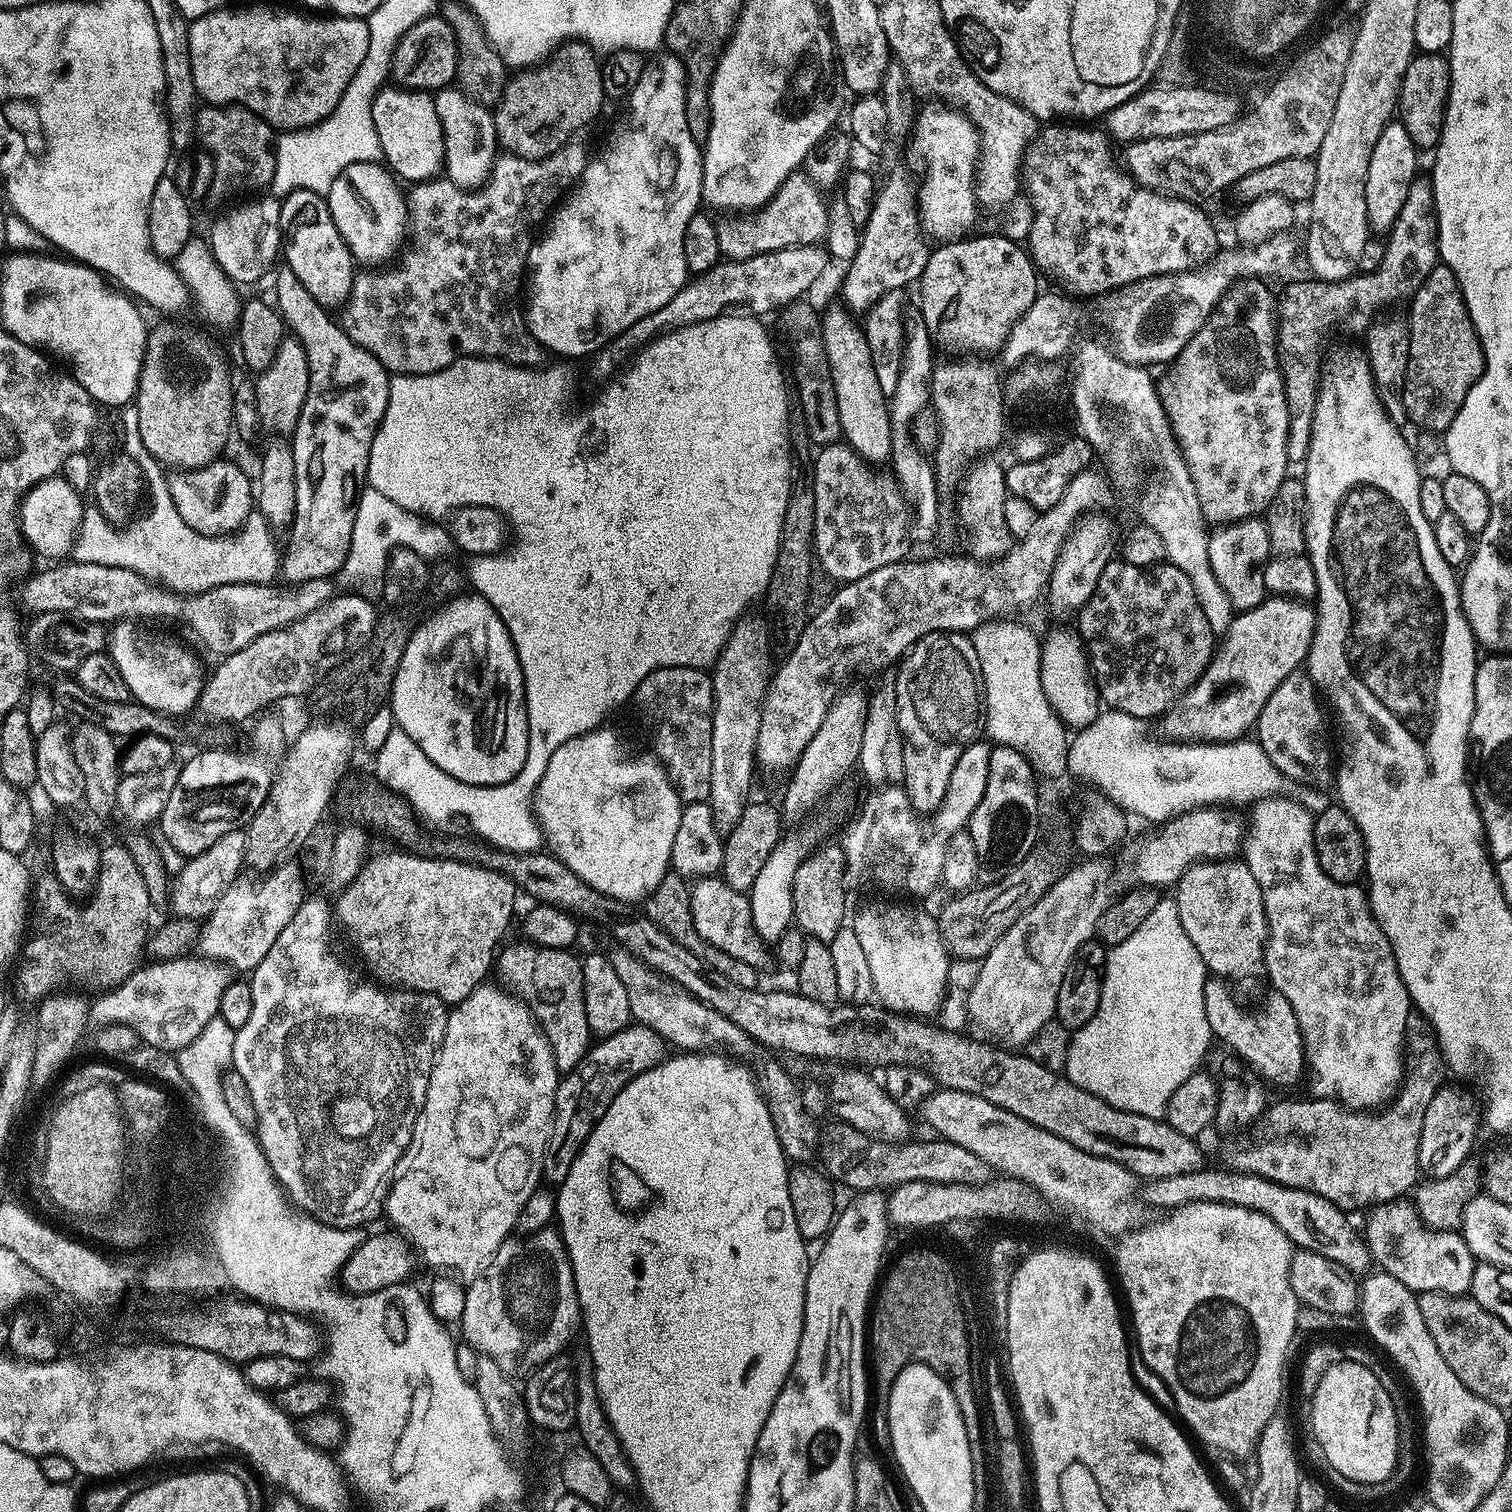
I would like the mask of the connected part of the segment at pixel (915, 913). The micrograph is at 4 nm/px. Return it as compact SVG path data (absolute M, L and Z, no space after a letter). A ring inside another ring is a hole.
M880 900L877 904L868 904L856 916L854 927L858 934L858 942L862 942L862 950L866 950L866 958L870 962L870 978L875 995L880 996L879 1003L883 1007L897 1013L907 1014L913 1018L932 1018L944 1000L944 991L948 988L948 960L950 953L944 943L944 936L935 915L932 916L924 908L915 908L915 903L887 904Z

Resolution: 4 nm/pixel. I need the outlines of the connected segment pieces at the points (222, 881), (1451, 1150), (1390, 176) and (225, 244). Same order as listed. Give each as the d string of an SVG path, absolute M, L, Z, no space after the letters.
M237 830L230 834L222 834L210 850L191 857L175 873L170 884L170 908L173 908L177 917L185 920L195 920L208 917L214 905L226 894L226 890L241 875L240 867L246 864L246 853L248 851L248 837L243 831Z
M1442 1086L1434 1094L1426 1110L1426 1119L1422 1121L1422 1134L1418 1138L1419 1171L1433 1180L1446 1178L1446 1174L1454 1174L1454 1170L1469 1163L1471 1156L1468 1155L1476 1144L1476 1131L1482 1128L1477 1101L1472 1101L1464 1092L1455 1092L1448 1087Z
M1390 122L1378 134L1378 142L1374 142L1374 150L1370 154L1370 166L1366 170L1366 214L1368 227L1373 233L1391 232L1398 218L1398 210L1406 203L1406 194L1412 183L1418 179L1416 172L1416 143L1406 134L1406 126L1399 122Z
M271 194L264 195L235 203L238 205L222 213L213 222L206 238L219 268L240 286L258 281L282 250L281 199Z

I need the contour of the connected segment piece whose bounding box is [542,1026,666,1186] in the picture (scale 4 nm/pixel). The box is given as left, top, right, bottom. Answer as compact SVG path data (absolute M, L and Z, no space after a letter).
M639 1026L624 1028L618 1034L605 1036L589 1047L588 1053L582 1058L582 1062L578 1062L578 1066L561 1079L556 1091L556 1109L552 1115L552 1129L550 1130L550 1138L546 1142L542 1165L542 1176L547 1183L548 1180L552 1183L552 1186L559 1186L562 1183L574 1162L574 1158L580 1153L580 1147L584 1145L586 1138L594 1130L596 1123L602 1118L602 1114L606 1114L610 1102L614 1102L614 1098L618 1098L621 1090L638 1074L658 1066L664 1059L666 1059L664 1039L654 1030Z

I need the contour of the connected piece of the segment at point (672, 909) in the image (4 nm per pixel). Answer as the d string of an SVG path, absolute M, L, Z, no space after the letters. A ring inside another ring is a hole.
M669 871L668 875L662 878L662 882L658 882L658 886L650 893L648 899L643 901L643 915L649 916L654 923L662 926L662 930L666 930L666 934L670 934L670 938L674 938L674 942L682 942L682 946L686 946L686 950L690 950L698 958L702 958L702 962L711 966L713 972L730 978L730 982L735 982L743 988L757 987L758 970L754 966L750 966L738 958L730 958L730 954L718 950L718 946L710 946L710 942L706 942L706 938L702 938L702 934L698 934L690 908L691 897L692 889L689 881L676 872Z

